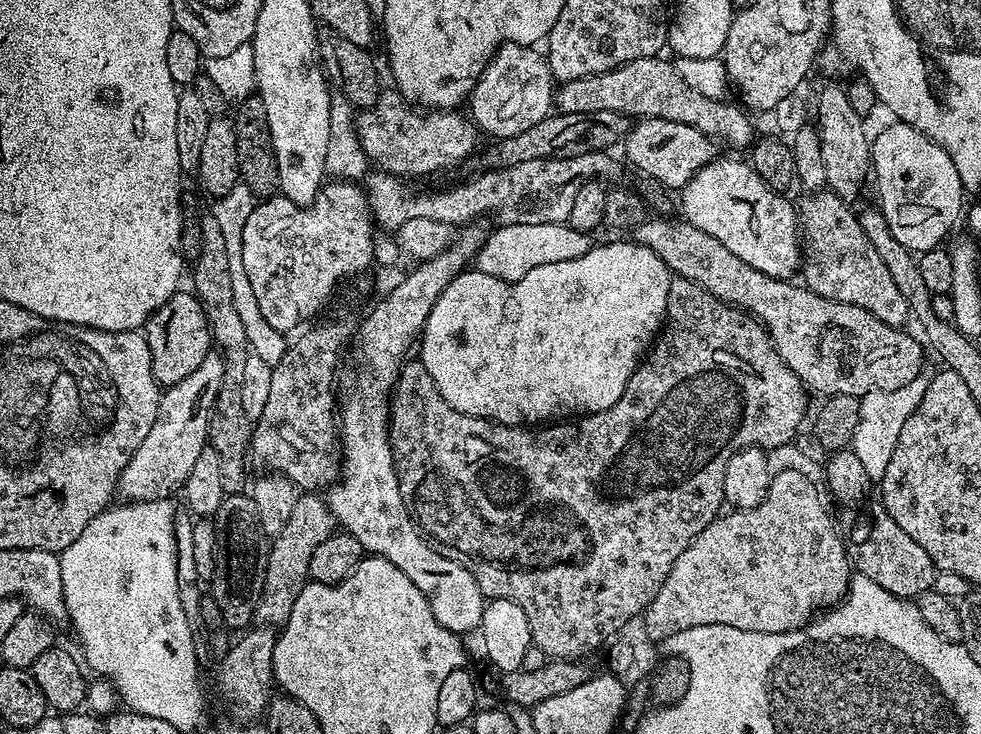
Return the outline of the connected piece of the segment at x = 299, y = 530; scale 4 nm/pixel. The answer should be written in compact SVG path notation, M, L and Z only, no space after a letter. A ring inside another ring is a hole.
M316 494L297 495L294 502L293 516L286 526L271 541L268 549L268 565L266 566L266 578L262 586L260 601L254 613L255 619L264 626L283 626L290 618L290 610L294 610L294 602L298 602L298 594L302 594L304 585L309 583L308 571L310 570L310 558L318 542L326 542L338 525L334 514L328 508L323 499Z

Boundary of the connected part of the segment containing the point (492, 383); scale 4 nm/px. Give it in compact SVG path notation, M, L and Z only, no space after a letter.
M635 242L604 244L601 248L592 246L588 253L574 258L573 261L538 266L516 283L508 283L477 270L465 270L448 283L446 290L442 290L442 294L434 302L434 310L430 310L430 318L426 318L424 331L418 340L418 359L426 374L434 378L436 389L442 394L442 398L446 398L446 402L462 414L480 416L483 420L495 420L497 424L536 426L541 422L555 421L557 418L576 418L581 414L601 412L614 406L614 402L624 397L630 378L661 331L668 314L669 279L670 273L662 258L658 258L654 250Z

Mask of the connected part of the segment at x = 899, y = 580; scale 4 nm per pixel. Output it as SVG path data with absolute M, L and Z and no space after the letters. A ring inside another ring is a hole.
M869 503L868 509L864 512L864 517L846 532L846 547L849 561L859 575L870 578L870 582L878 582L882 590L890 590L890 594L900 596L904 600L912 600L921 596L923 592L933 591L932 584L938 577L936 563L890 518L890 514L884 509L883 503ZM872 504L872 505L871 505Z

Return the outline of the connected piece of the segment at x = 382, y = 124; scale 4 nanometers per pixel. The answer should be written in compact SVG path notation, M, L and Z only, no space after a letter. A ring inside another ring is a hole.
M381 91L376 103L355 117L356 136L361 148L379 171L401 178L428 176L431 172L440 172L455 164L463 165L477 151L478 129L465 113L463 116L463 111L421 111L405 100L399 91L391 91Z

